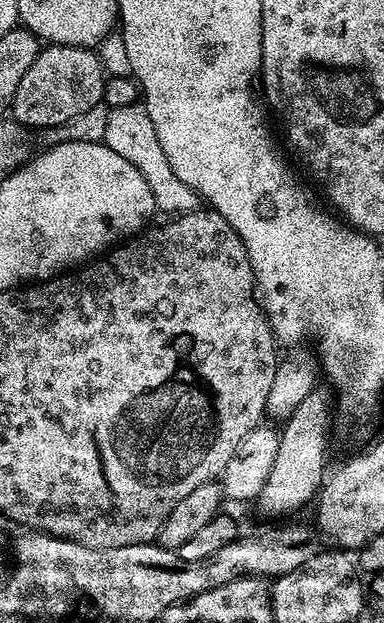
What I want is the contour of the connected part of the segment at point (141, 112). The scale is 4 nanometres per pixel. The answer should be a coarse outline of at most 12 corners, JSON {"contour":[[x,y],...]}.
{"contour":[[145,103],[105,113],[101,143],[132,162],[159,213],[197,212]]}

